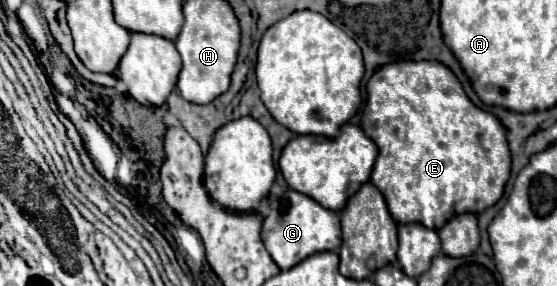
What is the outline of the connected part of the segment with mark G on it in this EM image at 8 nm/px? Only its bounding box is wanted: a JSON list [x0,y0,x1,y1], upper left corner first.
[262,190,340,270]

